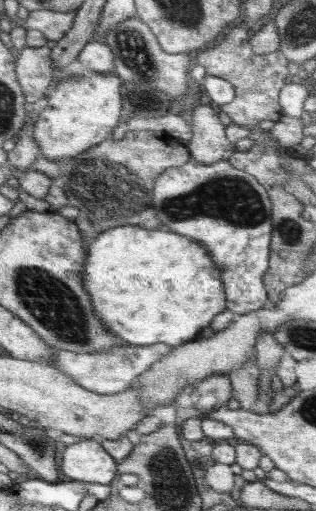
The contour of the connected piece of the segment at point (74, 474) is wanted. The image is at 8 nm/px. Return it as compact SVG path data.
M82 440L66 446L59 455L64 476L82 483L110 485L117 477L116 460L94 440Z

